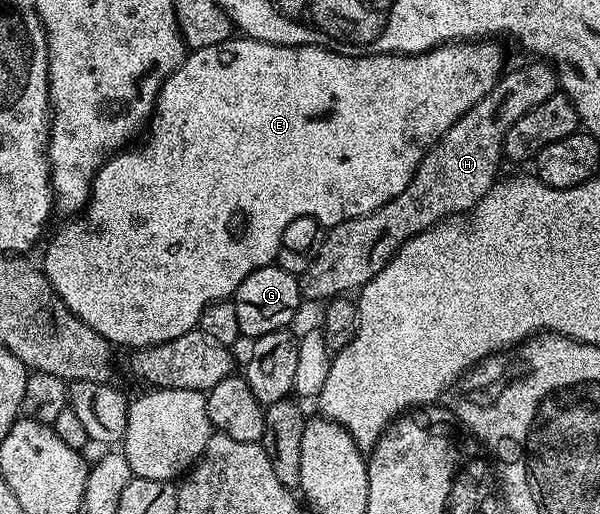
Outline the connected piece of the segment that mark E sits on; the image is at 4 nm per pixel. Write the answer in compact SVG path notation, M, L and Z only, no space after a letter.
M236 35L222 43L214 43L214 47L191 50L160 88L148 142L137 149L129 148L109 157L92 180L87 205L79 215L65 220L68 222L57 231L42 260L48 282L62 303L66 303L82 323L94 327L98 335L115 339L116 329L136 329L132 337L140 337L140 329L160 329L160 333L148 333L148 337L173 341L180 332L178 327L199 326L200 316L207 305L231 298L246 275L263 265L273 264L285 244L288 225L294 224L299 217L313 217L323 227L331 227L378 211L378 207L402 195L421 159L439 137L450 131L452 124L466 115L466 111L470 111L470 107L474 107L474 103L478 103L478 99L496 85L505 68L504 53L492 41L495 40L465 39L438 45L426 53L370 53L367 57L351 57L317 44L275 45Z

